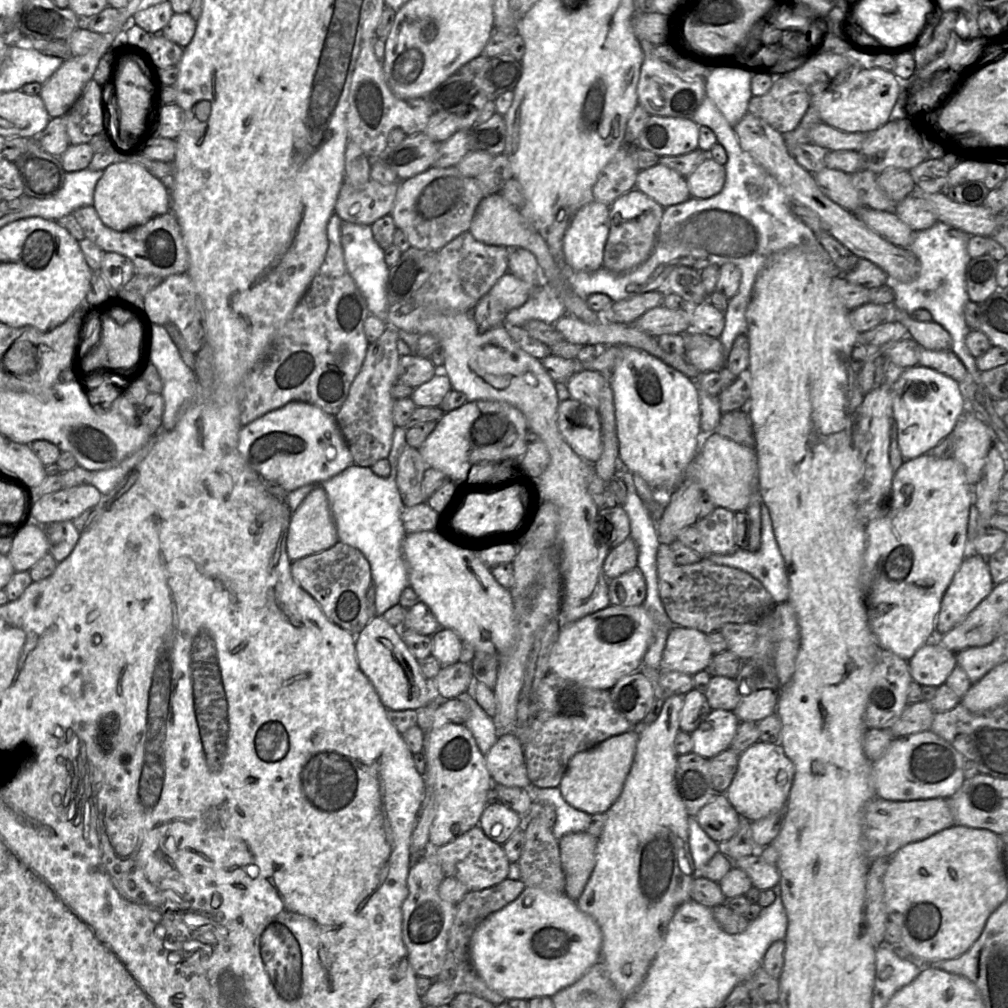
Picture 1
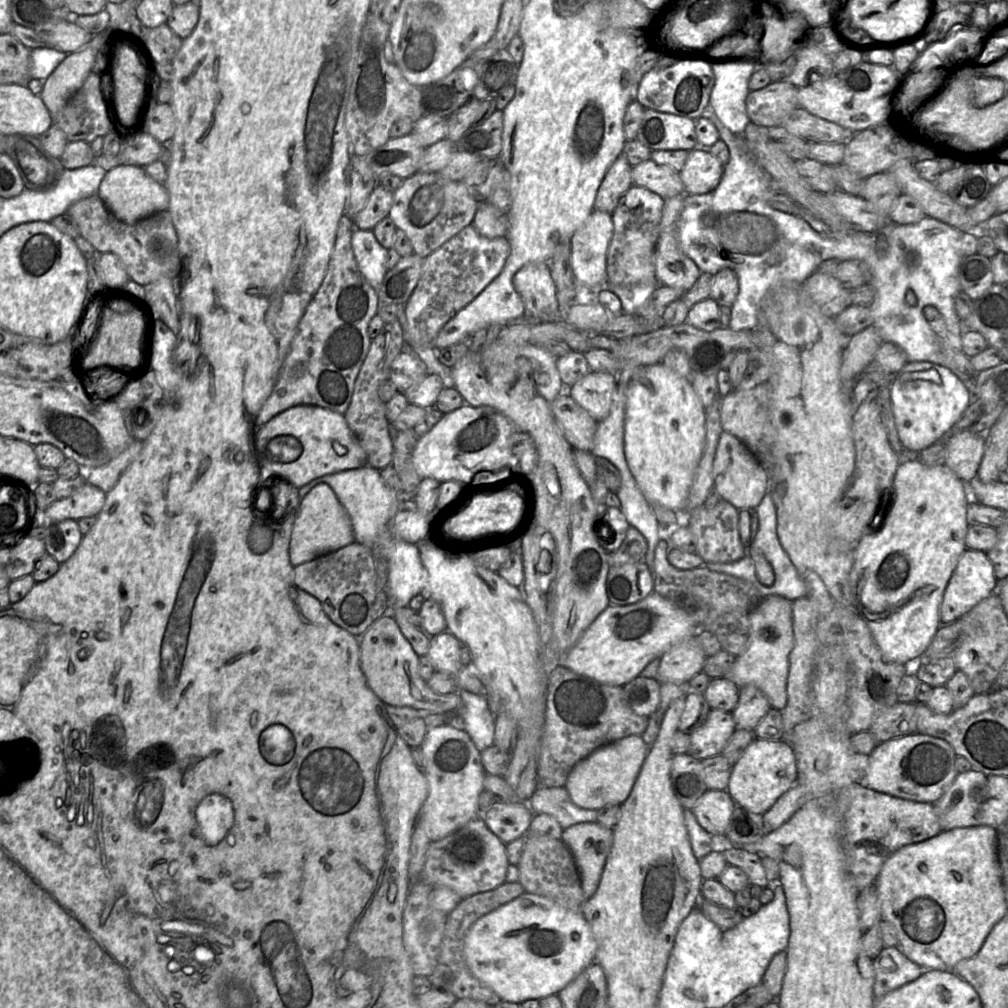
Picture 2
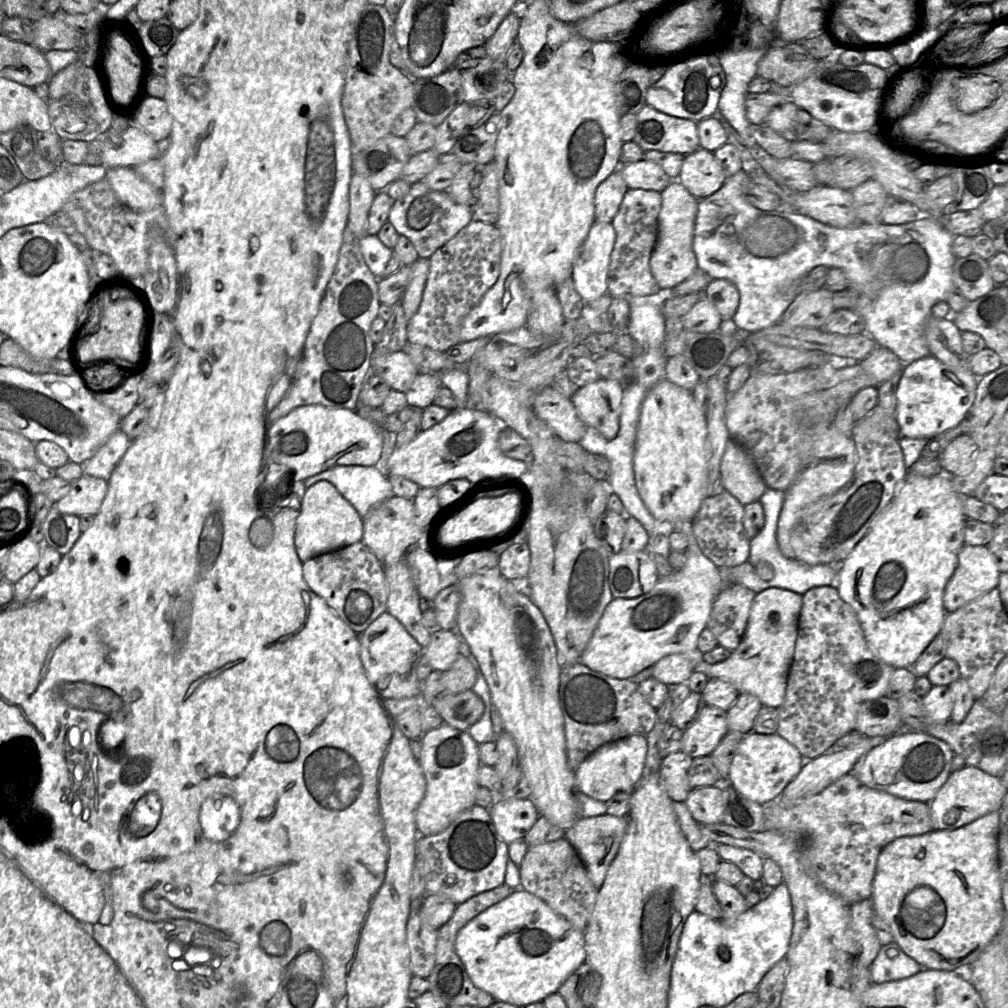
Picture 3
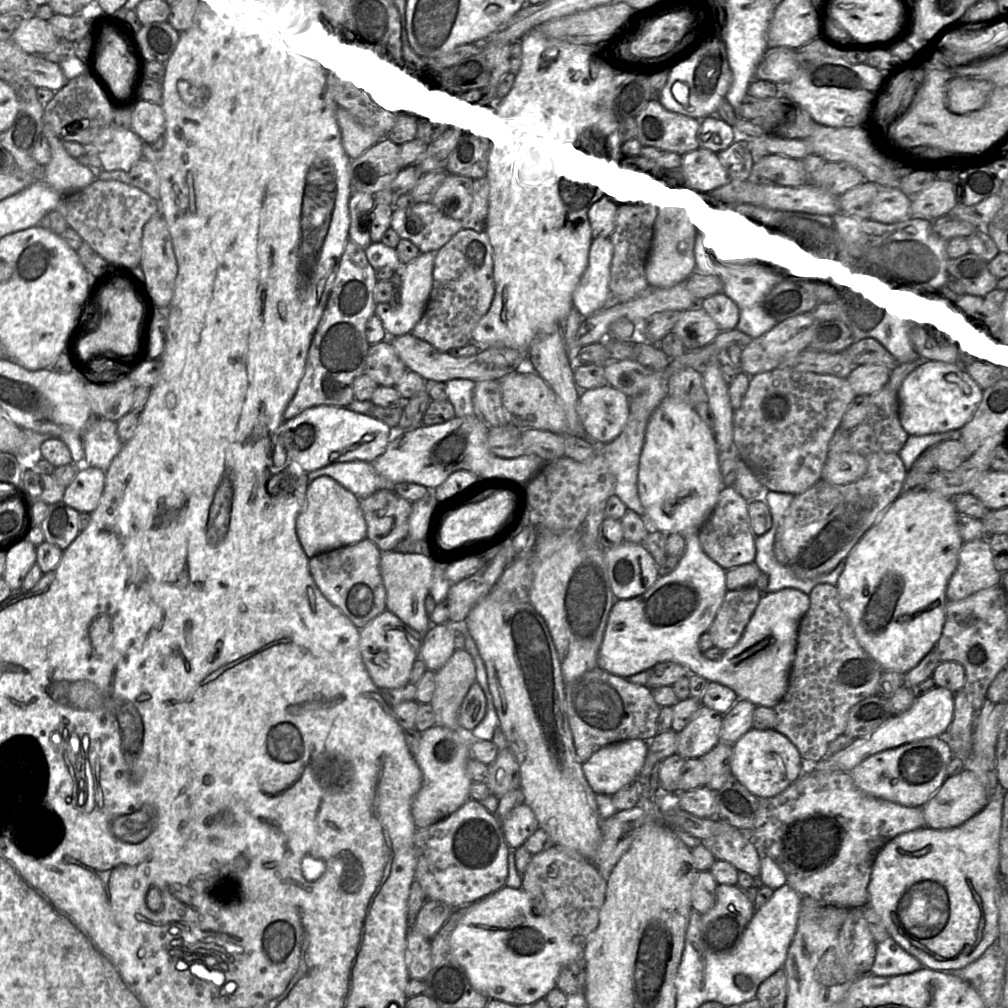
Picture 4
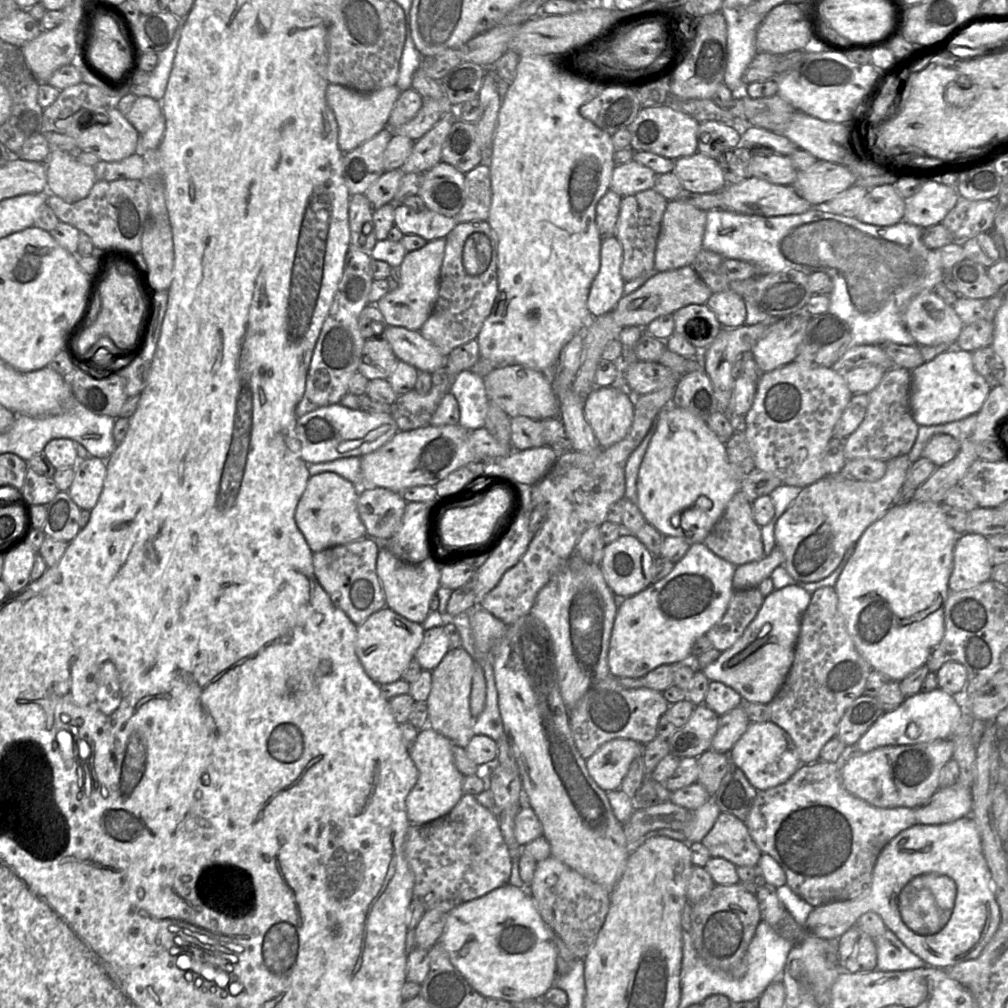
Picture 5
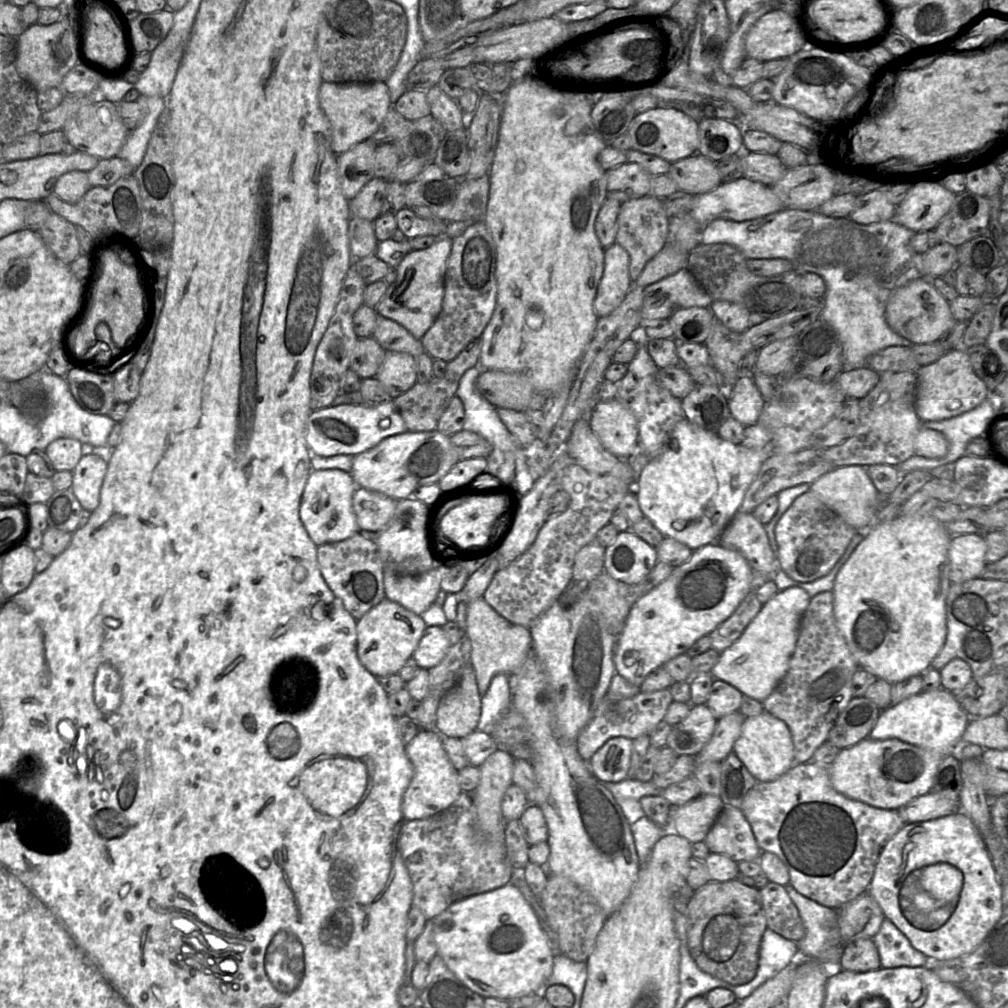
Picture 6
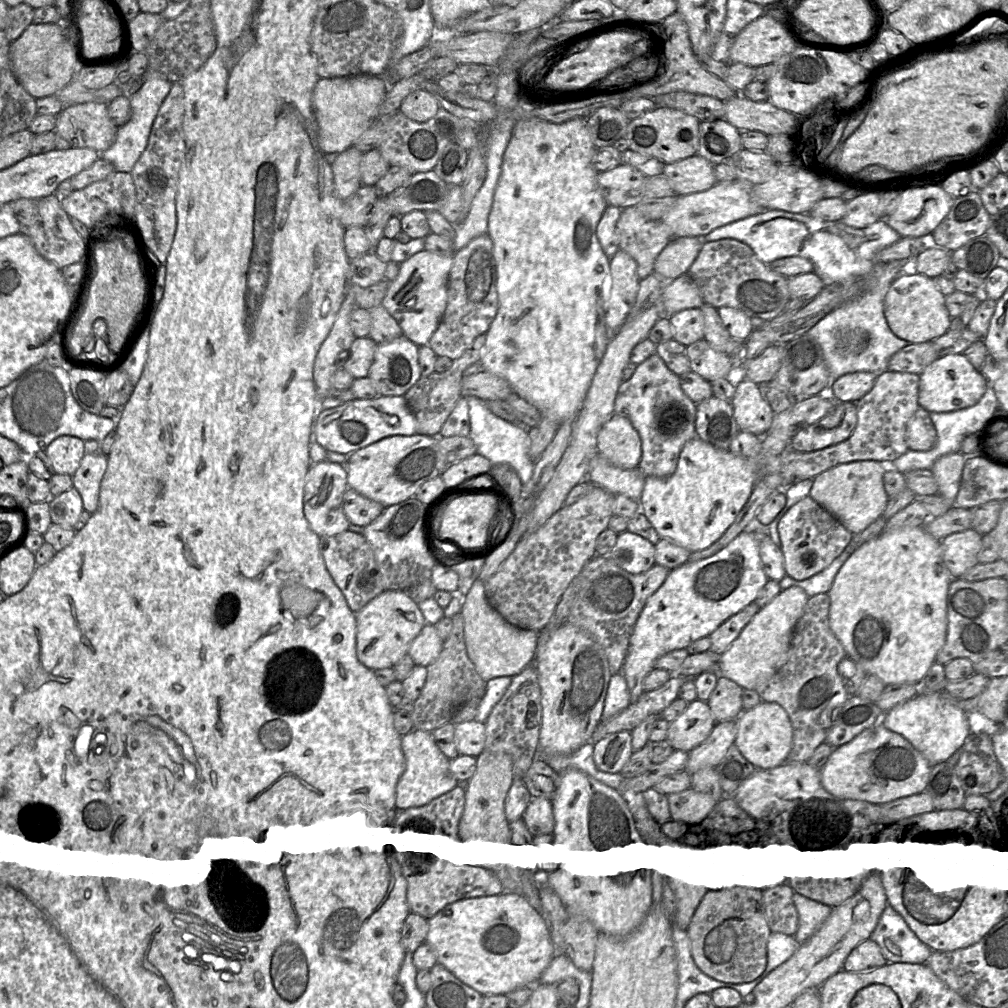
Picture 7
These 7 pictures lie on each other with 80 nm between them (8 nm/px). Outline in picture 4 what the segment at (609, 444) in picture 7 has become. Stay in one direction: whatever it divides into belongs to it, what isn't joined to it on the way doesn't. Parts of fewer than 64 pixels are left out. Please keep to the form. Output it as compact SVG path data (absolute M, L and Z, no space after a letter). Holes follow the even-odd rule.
M609 384L581 391L577 413L591 440L609 443L623 431L630 413L630 398Z

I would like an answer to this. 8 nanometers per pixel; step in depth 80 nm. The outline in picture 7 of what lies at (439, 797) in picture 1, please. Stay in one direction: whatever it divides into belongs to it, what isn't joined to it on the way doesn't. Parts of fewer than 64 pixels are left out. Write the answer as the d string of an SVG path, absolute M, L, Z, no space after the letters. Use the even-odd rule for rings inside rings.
M413 730L401 737L401 747L405 757L405 769L397 783L396 806L400 812L426 806L457 787L449 767L450 760L435 744L431 732Z

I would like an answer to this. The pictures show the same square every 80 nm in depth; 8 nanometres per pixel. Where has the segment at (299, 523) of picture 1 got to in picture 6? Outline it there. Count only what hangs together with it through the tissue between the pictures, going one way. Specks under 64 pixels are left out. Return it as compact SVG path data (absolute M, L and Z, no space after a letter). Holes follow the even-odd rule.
M339 469L311 471L302 494L299 517L317 546L342 541L360 533L353 510L353 494L356 488L348 472Z

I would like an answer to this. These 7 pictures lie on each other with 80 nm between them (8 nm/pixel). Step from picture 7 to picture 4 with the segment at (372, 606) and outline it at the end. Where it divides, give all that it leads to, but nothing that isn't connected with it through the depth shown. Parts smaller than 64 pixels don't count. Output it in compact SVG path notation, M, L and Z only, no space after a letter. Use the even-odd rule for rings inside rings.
M389 610L372 619L359 630L360 652L363 664L379 689L397 689L410 683L410 673L419 658L424 635L405 624Z

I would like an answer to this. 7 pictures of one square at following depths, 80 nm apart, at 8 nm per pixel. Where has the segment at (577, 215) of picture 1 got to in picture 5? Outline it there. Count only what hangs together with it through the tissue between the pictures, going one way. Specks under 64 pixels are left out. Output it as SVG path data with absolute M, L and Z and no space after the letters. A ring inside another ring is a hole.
M614 235L602 239L600 257L600 269L587 299L588 309L594 317L612 311L624 296L625 280L621 275L623 250Z

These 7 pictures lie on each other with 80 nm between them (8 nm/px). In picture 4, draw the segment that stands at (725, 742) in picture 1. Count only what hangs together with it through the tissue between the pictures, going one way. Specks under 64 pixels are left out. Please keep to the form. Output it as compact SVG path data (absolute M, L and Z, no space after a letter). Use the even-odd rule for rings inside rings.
M701 705L688 725L677 733L676 754L701 758L720 742L723 714Z

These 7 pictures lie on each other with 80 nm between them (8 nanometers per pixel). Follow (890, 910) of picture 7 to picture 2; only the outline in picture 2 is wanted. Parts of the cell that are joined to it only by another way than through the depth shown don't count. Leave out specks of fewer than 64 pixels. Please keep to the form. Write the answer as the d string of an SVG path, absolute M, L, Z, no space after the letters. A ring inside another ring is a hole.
M897 946L884 947L873 960L873 966L875 970L873 988L876 999L916 980L924 970L905 956Z

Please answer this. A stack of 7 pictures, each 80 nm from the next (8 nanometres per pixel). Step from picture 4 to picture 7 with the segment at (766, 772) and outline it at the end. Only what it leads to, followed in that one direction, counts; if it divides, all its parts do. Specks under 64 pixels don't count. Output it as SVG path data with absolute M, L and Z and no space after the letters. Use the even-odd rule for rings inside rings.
M763 702L743 710L737 719L734 744L741 754L758 770L778 767L787 761L792 748L793 729L785 709L775 702Z

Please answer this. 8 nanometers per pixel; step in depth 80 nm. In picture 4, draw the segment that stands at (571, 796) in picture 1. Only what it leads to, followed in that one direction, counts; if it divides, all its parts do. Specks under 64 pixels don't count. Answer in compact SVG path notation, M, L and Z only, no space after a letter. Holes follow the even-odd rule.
M644 740L620 741L597 750L582 764L582 770L594 793L612 796L639 777L647 753Z

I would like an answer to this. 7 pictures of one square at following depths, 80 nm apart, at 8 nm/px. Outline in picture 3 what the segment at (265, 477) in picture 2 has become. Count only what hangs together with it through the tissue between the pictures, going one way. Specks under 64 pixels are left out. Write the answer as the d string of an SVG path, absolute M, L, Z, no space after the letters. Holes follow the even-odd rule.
M305 405L269 424L267 457L286 467L293 480L304 481L338 465L381 465L383 441L384 431L355 410Z

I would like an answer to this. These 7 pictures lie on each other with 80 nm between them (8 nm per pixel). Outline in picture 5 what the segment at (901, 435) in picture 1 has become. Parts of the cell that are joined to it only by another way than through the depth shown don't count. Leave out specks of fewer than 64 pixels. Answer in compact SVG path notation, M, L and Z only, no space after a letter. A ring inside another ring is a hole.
M952 348L911 371L910 409L919 426L945 424L977 414L991 388L975 370L972 352Z

